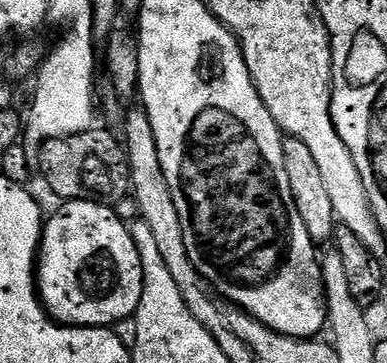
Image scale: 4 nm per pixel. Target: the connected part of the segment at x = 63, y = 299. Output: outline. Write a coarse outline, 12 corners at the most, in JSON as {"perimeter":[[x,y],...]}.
{"perimeter":[[114,206],[50,212],[37,290],[68,327],[114,328],[143,270]]}

